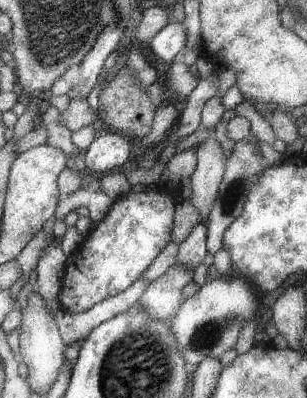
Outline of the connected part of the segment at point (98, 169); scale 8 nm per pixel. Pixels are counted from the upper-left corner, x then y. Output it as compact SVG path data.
M108 132L95 138L84 152L84 167L92 175L100 176L116 170L130 156L131 139L121 133Z

